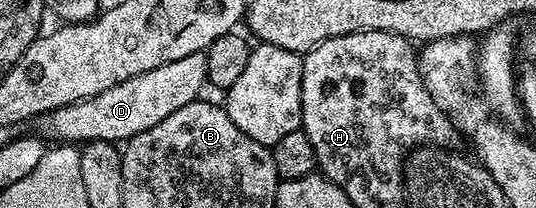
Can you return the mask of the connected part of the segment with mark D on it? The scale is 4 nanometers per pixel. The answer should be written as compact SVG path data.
M191 53L159 68L150 69L149 72L130 77L129 80L98 93L96 97L36 115L31 122L34 128L32 131L45 140L67 144L88 141L125 142L134 135L153 128L154 124L159 124L178 108L196 101L206 84L206 53Z

